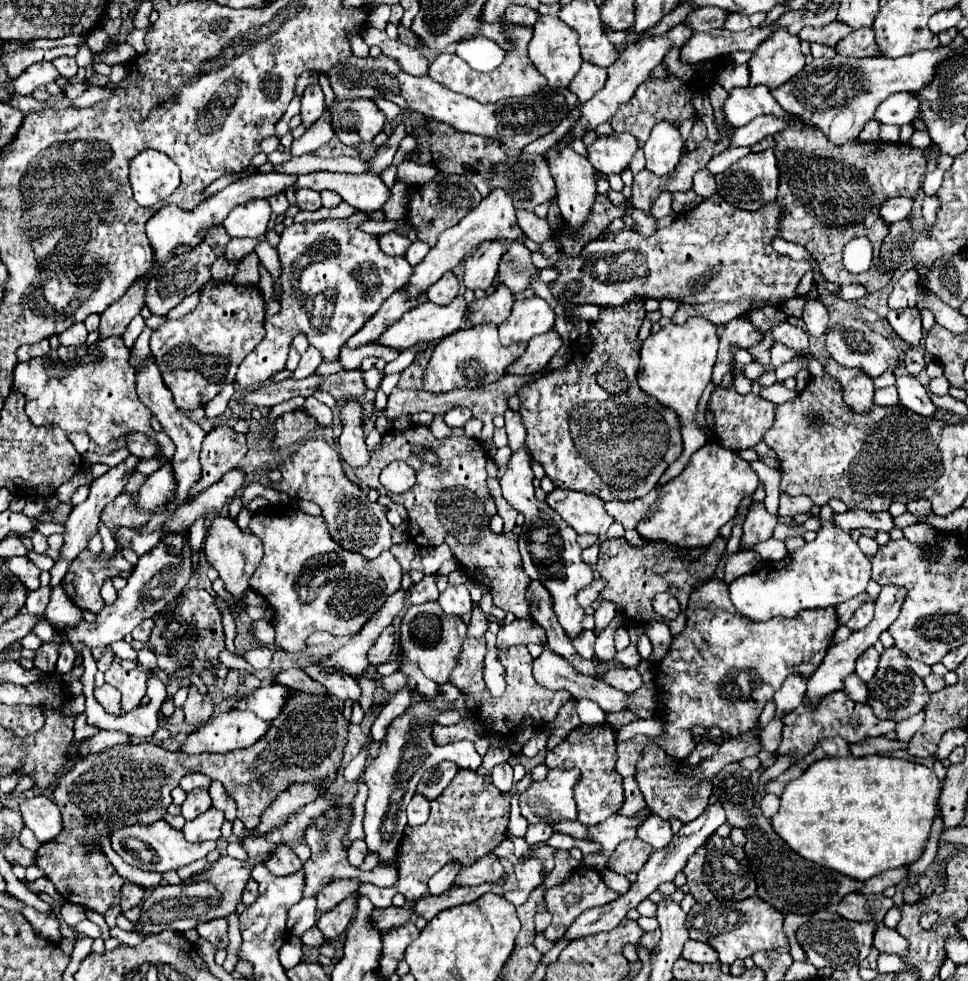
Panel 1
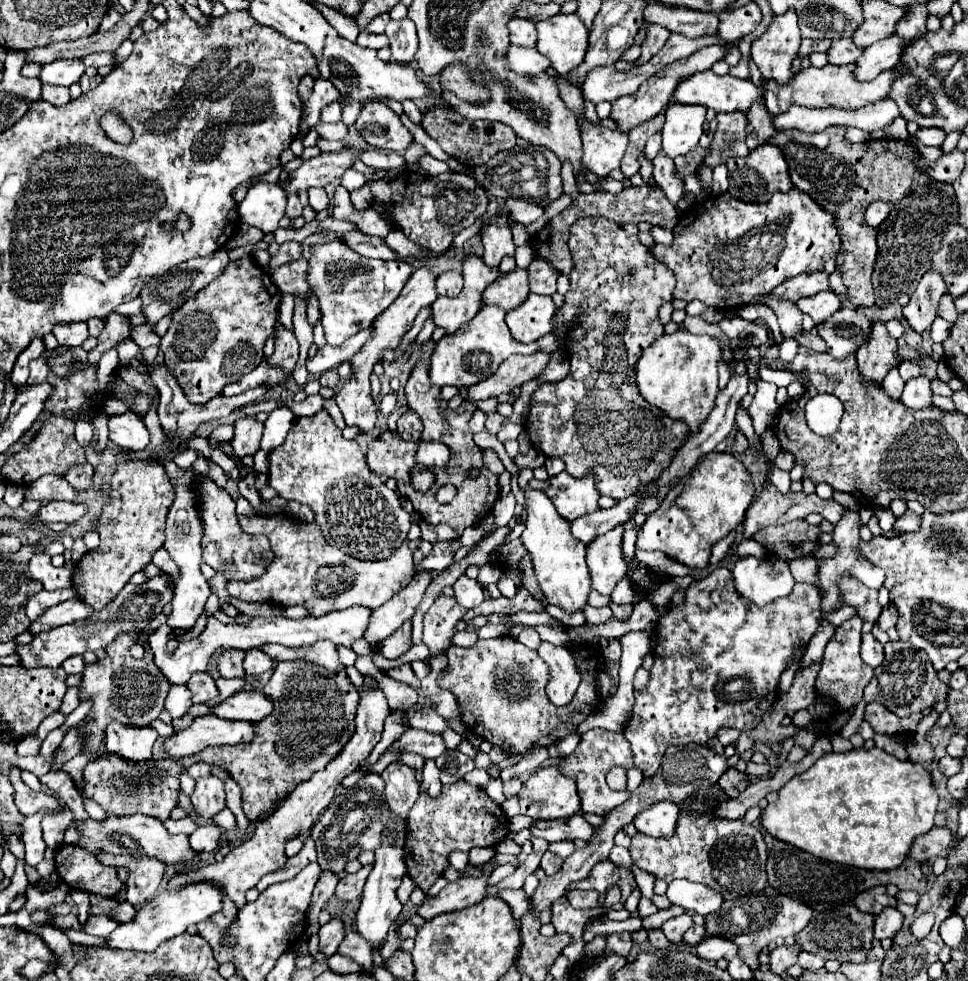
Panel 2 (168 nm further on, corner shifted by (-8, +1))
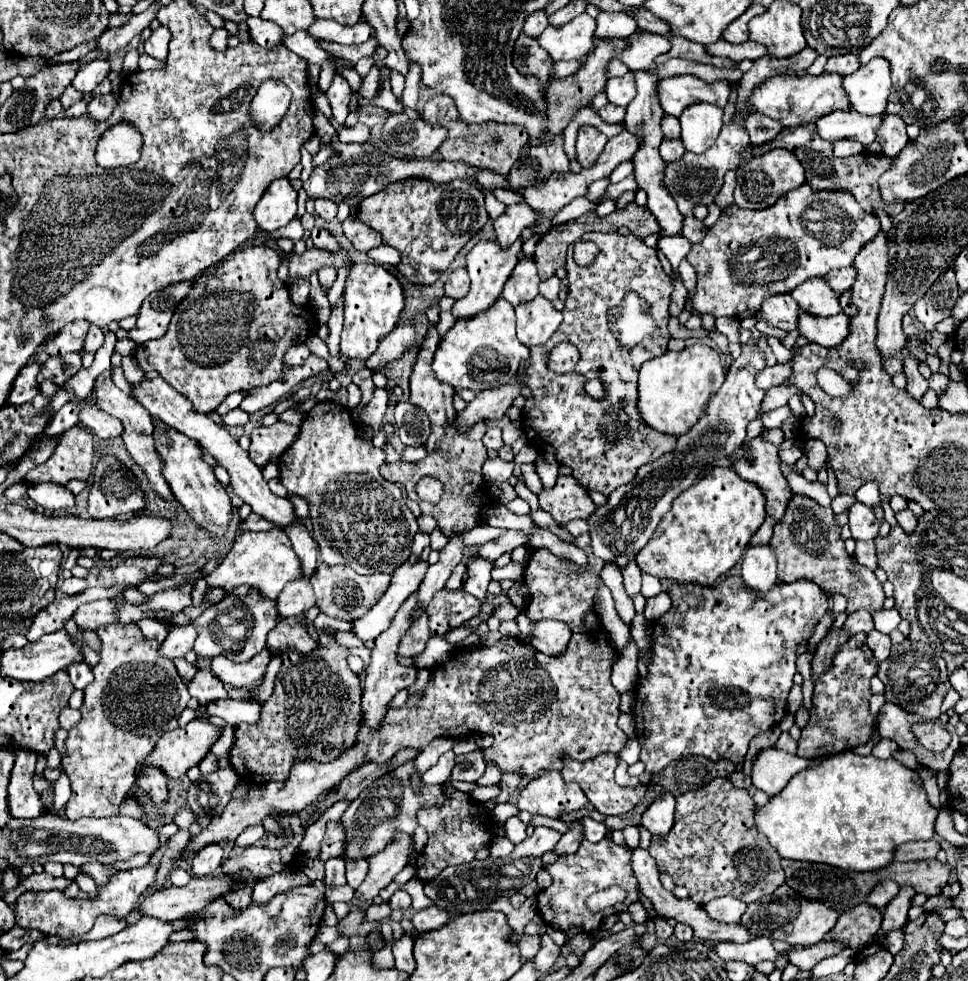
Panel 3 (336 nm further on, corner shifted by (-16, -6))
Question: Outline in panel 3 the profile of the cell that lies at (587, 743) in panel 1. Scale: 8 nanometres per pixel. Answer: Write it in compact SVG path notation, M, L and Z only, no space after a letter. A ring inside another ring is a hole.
M602 753L594 759L588 759L584 763L578 763L578 761L572 761L572 759L566 759L564 761L564 769L562 769L562 777L566 783L578 783L582 787L582 791L586 793L588 801L594 805L594 809L602 815L622 815L622 813L628 813L632 811L642 799L644 799L644 793L646 793L646 787L644 785L636 785L632 789L624 789L620 787L616 781L614 781L614 769L618 765L620 757L614 755L614 753Z

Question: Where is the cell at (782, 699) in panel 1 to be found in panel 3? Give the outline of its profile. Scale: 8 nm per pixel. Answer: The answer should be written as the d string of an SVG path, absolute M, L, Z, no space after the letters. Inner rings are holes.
M856 611L852 613L846 623L844 623L844 631L848 631L850 635L856 635L858 631L864 631L868 633L872 629L872 615L870 613L864 613L864 611Z

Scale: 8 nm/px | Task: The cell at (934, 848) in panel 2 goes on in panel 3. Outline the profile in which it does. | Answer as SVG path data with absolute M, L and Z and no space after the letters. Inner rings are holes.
M938 839L904 843L900 845L900 849L896 849L894 859L896 861L930 861L930 859L936 859L940 849L942 849L942 843Z

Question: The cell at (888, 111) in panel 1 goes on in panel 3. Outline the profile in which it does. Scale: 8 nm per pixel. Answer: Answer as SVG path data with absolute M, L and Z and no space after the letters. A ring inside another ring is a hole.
M834 111L816 119L816 131L822 139L834 143L840 139L856 139L868 145L876 139L876 131L886 113L862 115L856 111Z

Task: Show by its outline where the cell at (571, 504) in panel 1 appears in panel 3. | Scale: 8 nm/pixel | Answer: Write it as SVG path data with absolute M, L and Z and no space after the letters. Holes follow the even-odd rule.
M558 475L556 485L552 489L542 489L538 493L538 499L540 509L550 513L560 525L572 519L588 519L596 511L596 505L590 499L588 489L576 483L572 475Z

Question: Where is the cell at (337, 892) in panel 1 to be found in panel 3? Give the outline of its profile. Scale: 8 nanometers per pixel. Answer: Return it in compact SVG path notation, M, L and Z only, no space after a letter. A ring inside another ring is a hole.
M400 833L400 837L396 837L396 841L392 841L392 845L388 845L380 853L372 855L370 871L368 871L366 879L362 881L362 885L354 891L354 899L358 903L370 903L378 895L378 891L384 889L386 885L390 885L394 875L406 867L410 851L414 851L412 837Z

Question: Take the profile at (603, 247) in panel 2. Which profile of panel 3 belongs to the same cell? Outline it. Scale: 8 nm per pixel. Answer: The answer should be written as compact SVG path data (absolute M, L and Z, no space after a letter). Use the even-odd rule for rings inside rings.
M584 233L582 241L592 241L600 249L596 261L588 267L580 267L572 257L572 245L568 247L568 283L570 293L566 297L566 307L562 311L564 321L556 329L556 333L544 343L530 349L530 359L520 363L520 373L524 375L526 387L532 389L532 397L526 399L522 409L522 427L528 437L528 443L540 453L552 453L558 463L572 469L576 481L580 481L590 491L600 491L602 495L610 495L620 485L626 485L634 479L636 471L642 465L654 463L662 455L670 453L676 445L678 435L666 435L652 427L648 427L640 419L638 411L638 369L644 361L662 355L668 349L670 333L668 333L668 305L674 285L662 263L658 259L656 249L650 249L636 235L620 235L612 233ZM570 341L578 347L580 359L570 373L554 373L548 369L550 351L562 343ZM588 379L600 379L604 385L604 397L594 399L584 391L584 383Z

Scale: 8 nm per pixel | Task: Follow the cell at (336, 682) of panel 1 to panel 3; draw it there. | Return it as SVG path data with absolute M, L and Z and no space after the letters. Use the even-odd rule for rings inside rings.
M286 617L268 633L268 651L272 657L282 657L290 649L306 655L318 647L320 645L308 635L304 625L300 623L300 617Z

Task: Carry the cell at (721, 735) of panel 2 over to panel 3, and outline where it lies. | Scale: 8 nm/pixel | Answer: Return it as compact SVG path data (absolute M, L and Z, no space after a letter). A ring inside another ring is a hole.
M772 727L760 735L756 735L752 741L750 741L750 749L748 749L748 755L746 755L746 761L744 761L744 773L750 775L752 773L752 759L756 755L756 751L760 749L768 749L768 747L774 747L778 737L780 737L780 727Z

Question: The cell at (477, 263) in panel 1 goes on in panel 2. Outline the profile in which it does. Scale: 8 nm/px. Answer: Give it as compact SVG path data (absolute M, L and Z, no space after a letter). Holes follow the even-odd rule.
M500 214L500 218L496 218L496 222L490 222L484 228L482 258L488 266L498 266L504 256L514 256L516 246L512 242L512 230L510 230L508 222L512 222L512 220L506 218L506 214Z

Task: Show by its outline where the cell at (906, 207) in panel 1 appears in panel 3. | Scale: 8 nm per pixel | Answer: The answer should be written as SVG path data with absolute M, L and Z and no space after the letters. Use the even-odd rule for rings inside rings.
M808 185L788 191L772 207L762 211L742 209L730 205L722 209L722 215L710 227L700 243L694 243L688 261L696 269L698 281L694 293L688 293L688 301L700 313L714 317L754 317L764 299L780 293L792 293L798 285L810 277L822 277L832 269L850 267L860 247L880 233L880 219L872 213L864 213L848 193L816 191Z

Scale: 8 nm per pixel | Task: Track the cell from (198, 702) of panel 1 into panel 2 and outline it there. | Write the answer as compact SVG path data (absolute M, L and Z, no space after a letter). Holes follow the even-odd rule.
M208 672L192 674L192 678L186 682L186 688L192 692L194 704L204 704L206 700L218 698L218 688L214 684L214 678Z

